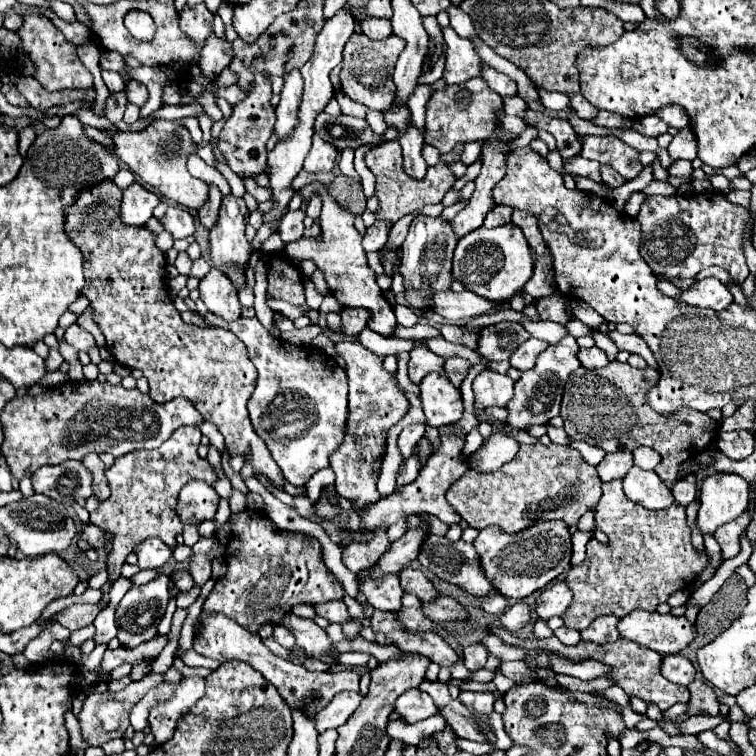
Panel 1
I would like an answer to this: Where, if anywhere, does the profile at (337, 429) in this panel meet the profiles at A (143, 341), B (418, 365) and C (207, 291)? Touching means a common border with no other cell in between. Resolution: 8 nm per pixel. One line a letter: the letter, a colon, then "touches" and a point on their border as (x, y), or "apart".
A: touches (250, 397)
B: apart
C: touches (223, 318)

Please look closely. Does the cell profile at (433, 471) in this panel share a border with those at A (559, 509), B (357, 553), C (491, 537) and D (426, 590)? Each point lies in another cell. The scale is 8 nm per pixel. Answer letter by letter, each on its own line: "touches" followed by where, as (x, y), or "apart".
A: touches (448, 501)
B: touches (380, 525)
C: apart
D: apart

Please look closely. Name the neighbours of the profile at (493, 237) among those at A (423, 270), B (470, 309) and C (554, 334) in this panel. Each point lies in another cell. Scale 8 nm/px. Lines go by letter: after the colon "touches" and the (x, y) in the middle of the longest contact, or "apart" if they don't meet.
A: touches (452, 260)
B: touches (484, 296)
C: apart

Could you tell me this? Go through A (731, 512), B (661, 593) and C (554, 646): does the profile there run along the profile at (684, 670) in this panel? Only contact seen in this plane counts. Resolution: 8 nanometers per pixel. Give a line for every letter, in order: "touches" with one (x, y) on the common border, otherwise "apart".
A: apart
B: apart
C: touches (667, 678)

